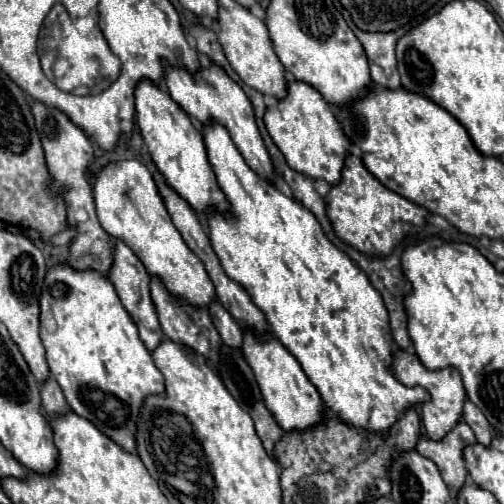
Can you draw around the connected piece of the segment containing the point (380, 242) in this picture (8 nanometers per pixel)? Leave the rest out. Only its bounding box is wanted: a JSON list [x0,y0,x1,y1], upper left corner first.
[327,154,427,256]

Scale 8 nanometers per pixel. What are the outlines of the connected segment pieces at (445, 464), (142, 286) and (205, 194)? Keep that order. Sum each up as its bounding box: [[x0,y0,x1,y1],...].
[[415,420,475,490],[107,240,163,350],[135,78,229,212]]

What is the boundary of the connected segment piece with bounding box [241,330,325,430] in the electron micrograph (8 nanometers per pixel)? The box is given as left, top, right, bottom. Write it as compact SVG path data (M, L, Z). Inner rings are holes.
M243 330L243 356L247 364L253 368L261 394L265 398L267 408L271 410L273 418L283 430L305 430L317 424L323 418L323 400L317 388L309 382L303 368L299 366L297 358L271 334L267 334L267 342L259 342L251 330Z

